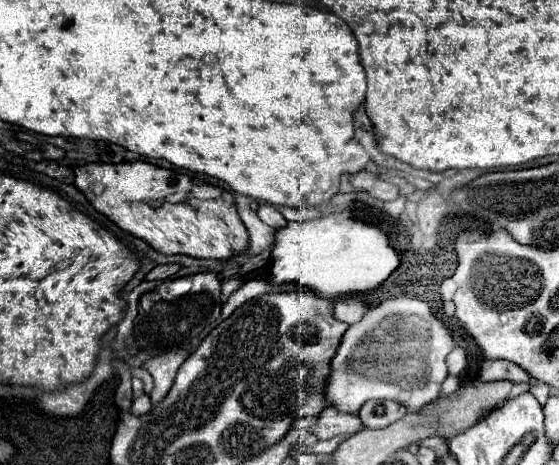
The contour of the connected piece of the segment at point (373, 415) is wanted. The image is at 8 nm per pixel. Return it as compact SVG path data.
M367 401L359 409L359 419L369 429L383 429L401 419L407 409L395 401Z

